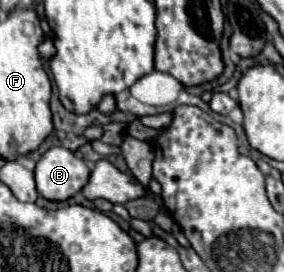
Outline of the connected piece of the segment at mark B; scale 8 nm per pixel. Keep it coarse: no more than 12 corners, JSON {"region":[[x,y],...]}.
{"region":[[65,147],[35,167],[39,195],[65,201],[89,179],[87,163]]}

